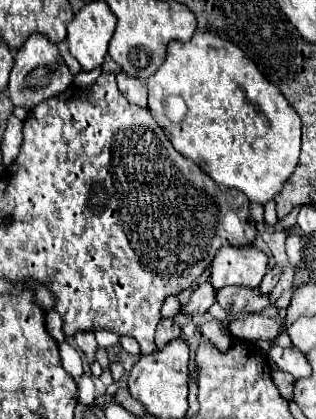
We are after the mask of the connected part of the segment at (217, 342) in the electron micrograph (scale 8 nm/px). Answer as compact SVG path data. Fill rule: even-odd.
M209 320L199 326L203 338L207 338L219 352L225 352L231 348L231 340L227 336L227 328L223 328L217 320Z

